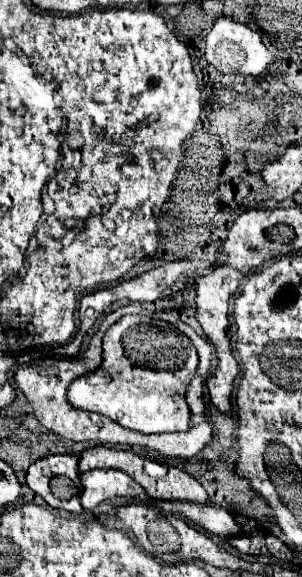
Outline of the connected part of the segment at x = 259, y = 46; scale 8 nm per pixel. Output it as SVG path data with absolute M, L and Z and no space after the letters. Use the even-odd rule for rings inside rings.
M217 19L213 29L205 39L205 57L207 61L223 73L239 73L239 75L261 75L267 65L273 63L273 53L261 43L259 33L251 31L245 23L233 19Z

